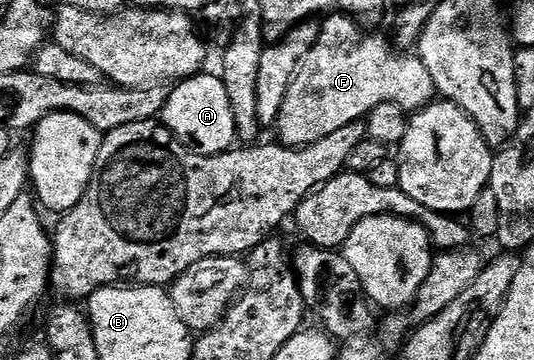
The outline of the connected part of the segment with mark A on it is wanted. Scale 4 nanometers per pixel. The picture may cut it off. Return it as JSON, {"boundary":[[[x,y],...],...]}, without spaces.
{"boundary":[[[202,71],[196,77],[186,77],[184,81],[176,82],[168,90],[165,107],[159,117],[179,143],[183,143],[192,153],[204,157],[228,153],[238,140],[227,89],[221,77],[212,77],[209,71]]]}

